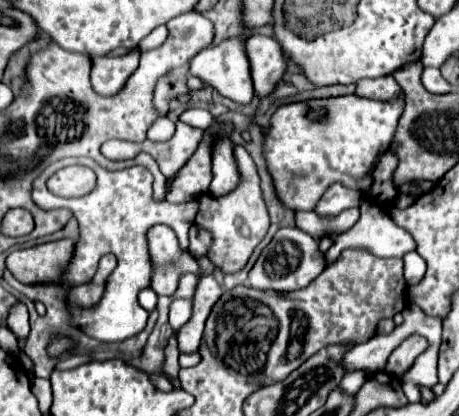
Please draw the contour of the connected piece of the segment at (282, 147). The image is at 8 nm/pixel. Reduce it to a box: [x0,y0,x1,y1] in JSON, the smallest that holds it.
[263,92,405,212]

